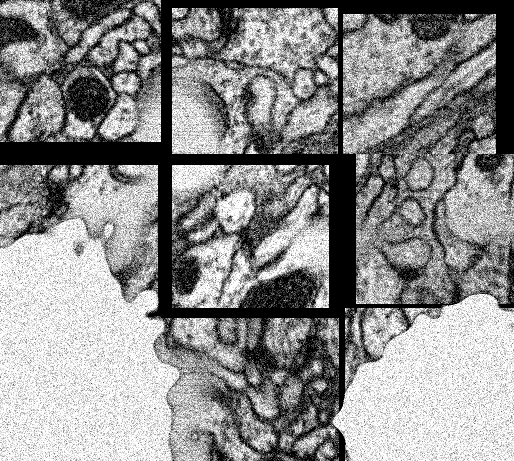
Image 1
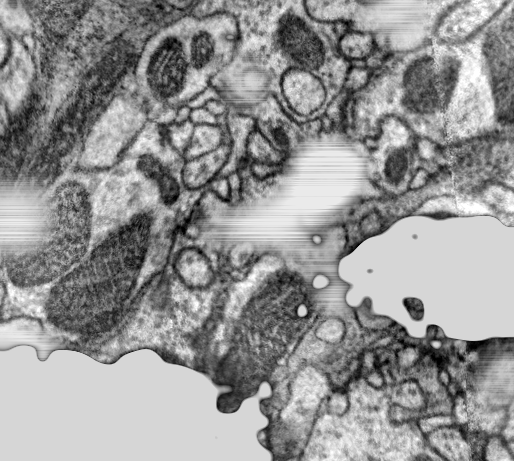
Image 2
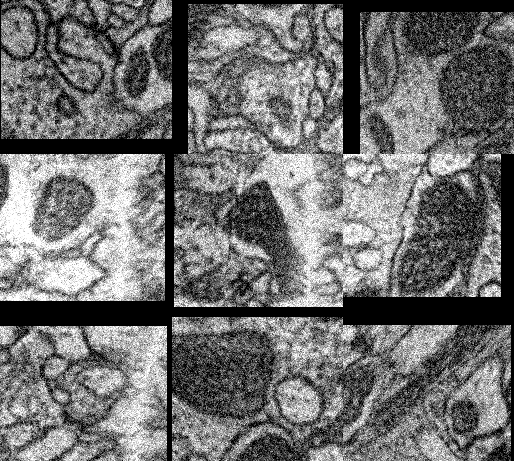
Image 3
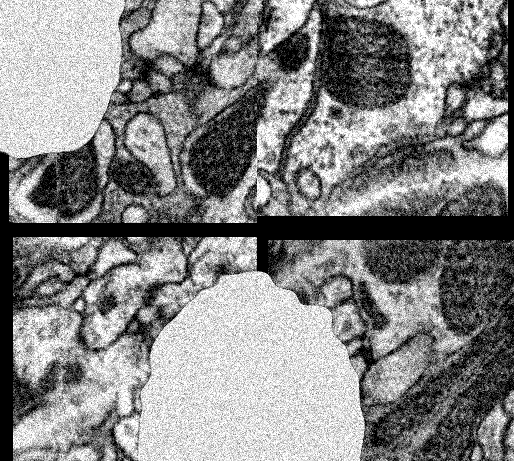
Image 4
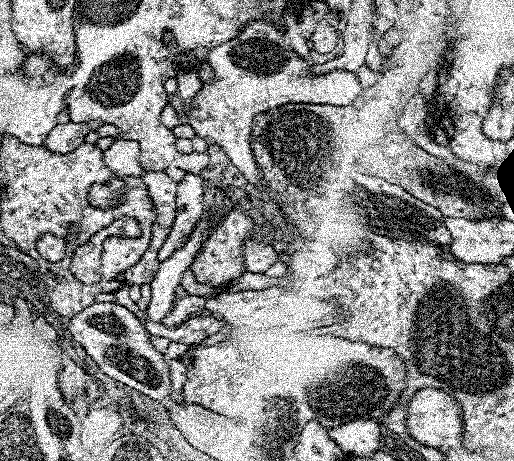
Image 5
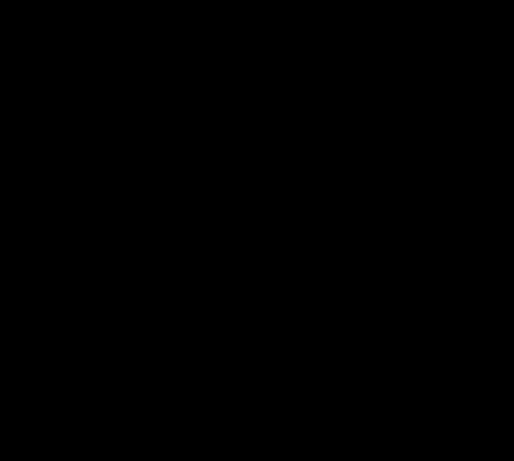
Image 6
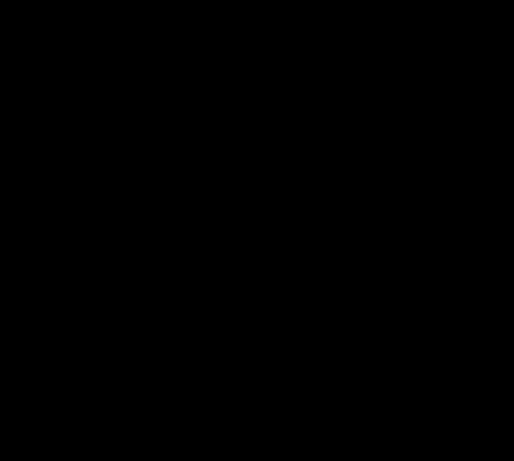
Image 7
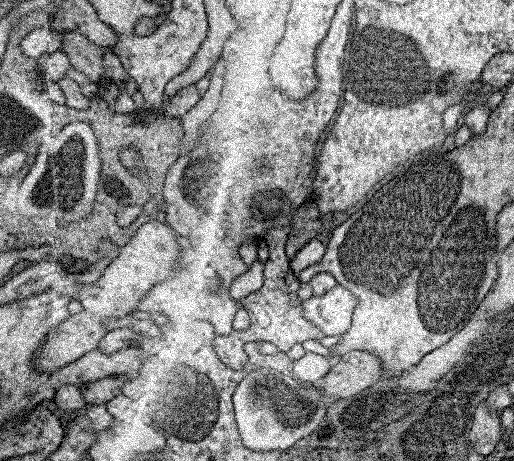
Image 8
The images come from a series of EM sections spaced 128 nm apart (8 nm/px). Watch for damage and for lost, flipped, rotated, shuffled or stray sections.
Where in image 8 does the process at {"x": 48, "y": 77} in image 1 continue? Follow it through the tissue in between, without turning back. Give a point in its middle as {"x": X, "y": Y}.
{"x": 40, "y": 432}

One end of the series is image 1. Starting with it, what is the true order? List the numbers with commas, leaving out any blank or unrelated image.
1, 8, 4, 2, 3, 5

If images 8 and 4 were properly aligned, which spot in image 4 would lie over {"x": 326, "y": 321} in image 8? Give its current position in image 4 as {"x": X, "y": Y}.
{"x": 348, "y": 329}

